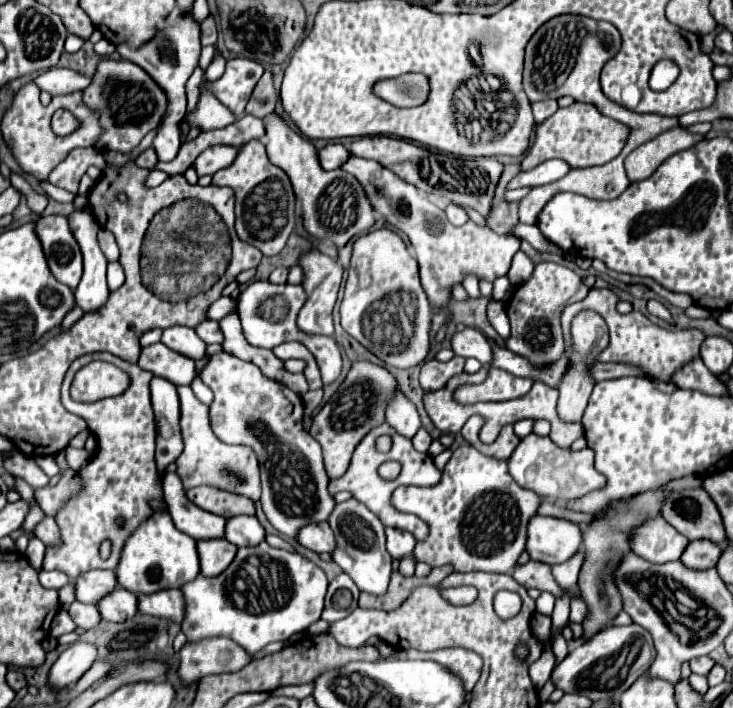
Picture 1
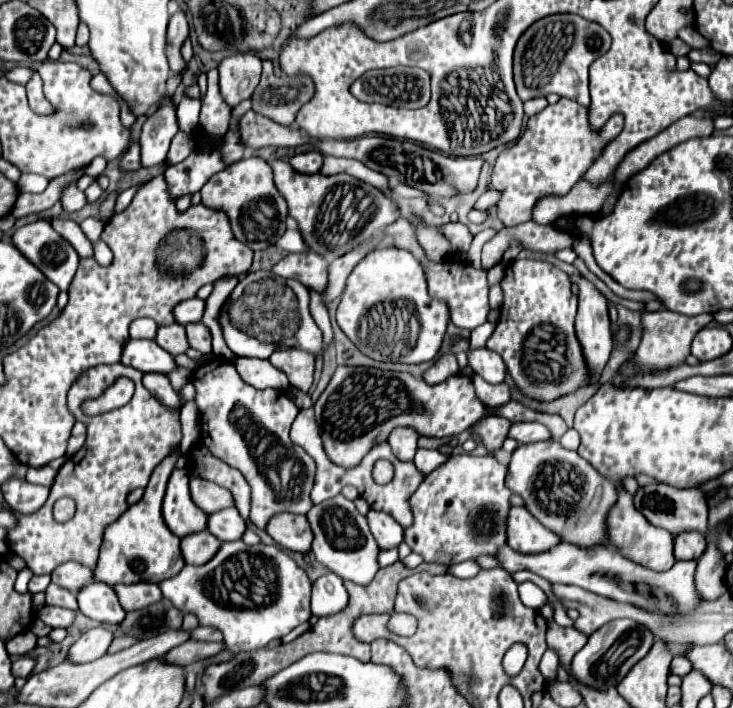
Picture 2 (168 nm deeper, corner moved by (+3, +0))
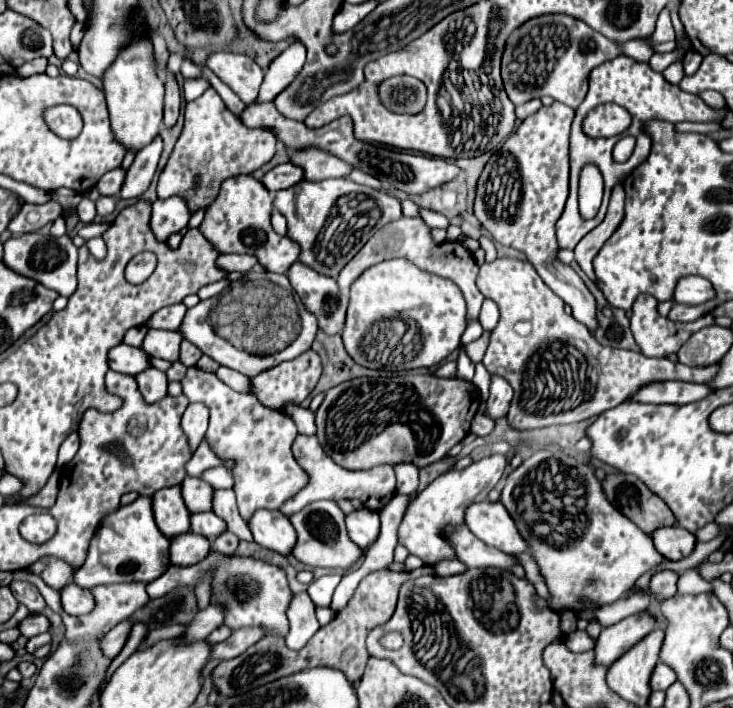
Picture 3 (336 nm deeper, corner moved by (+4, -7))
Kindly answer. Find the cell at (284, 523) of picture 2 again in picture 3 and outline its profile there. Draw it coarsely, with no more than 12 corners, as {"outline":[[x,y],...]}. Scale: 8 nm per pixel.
{"outline":[[255,511],[249,529],[259,545],[289,555],[295,527],[281,511]]}

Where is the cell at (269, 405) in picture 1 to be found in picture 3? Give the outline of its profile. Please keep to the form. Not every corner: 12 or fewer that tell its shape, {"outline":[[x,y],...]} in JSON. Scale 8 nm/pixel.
{"outline":[[189,367],[181,385],[211,411],[205,439],[233,461],[245,521],[309,483],[297,427],[255,395]]}

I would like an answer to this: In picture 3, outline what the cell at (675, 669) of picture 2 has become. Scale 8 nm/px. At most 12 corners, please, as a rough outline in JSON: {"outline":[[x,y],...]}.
{"outline":[[659,663],[651,677],[651,689],[665,691],[677,681],[669,665]]}

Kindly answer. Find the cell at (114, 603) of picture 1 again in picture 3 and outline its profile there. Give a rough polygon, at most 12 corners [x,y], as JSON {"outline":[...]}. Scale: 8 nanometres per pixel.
{"outline":[[71,583],[61,589],[69,615],[87,615],[95,609],[89,589]]}

